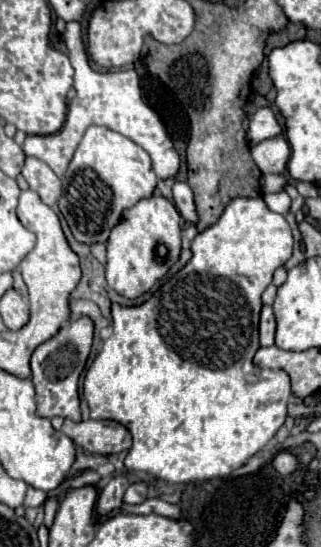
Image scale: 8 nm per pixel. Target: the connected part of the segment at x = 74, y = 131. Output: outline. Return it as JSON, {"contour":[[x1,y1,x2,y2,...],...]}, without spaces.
{"contour":[[76,20,66,22,64,36,66,36,70,62,74,68,76,98,68,104,68,120,64,122,62,130,58,130,56,134,48,134,48,136,26,136,26,140,22,144,22,148,26,146,26,156,34,156,34,158,46,162,58,174,58,178,62,178,82,134,86,132,88,126,98,124,98,126,116,130,116,132,124,134,126,138,134,140,138,146,142,146,150,154,152,168,160,180,176,178,176,174,180,170,180,156,174,150,174,144,172,144,170,136,166,134,164,124,160,122,158,114,150,106,144,104,138,74,134,70,98,72,98,70,90,68,88,56,86,56,84,44,82,44,82,26]]}

